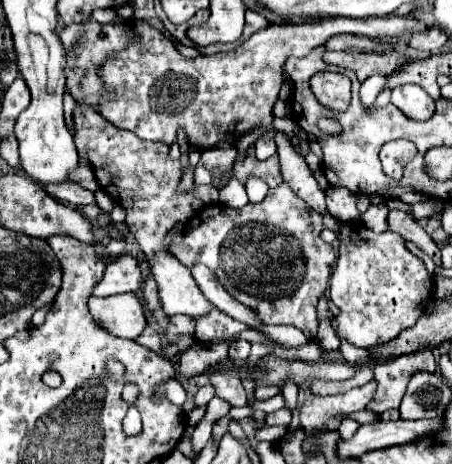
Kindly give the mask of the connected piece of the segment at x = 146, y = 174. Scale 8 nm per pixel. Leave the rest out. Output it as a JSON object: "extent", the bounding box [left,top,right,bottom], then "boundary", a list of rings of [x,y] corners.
{"extent":[73,103,219,317],"boundary":[[[77,103],[73,109],[73,137],[77,145],[79,157],[85,157],[95,173],[99,187],[111,195],[111,199],[123,207],[125,225],[129,233],[141,245],[145,253],[151,273],[157,281],[157,291],[161,299],[161,307],[165,315],[185,313],[191,317],[207,315],[213,305],[205,299],[201,289],[197,287],[191,271],[181,265],[175,255],[171,255],[169,245],[163,243],[165,235],[177,221],[187,221],[195,209],[193,201],[199,199],[205,205],[213,205],[219,201],[219,191],[213,183],[209,185],[193,185],[191,189],[179,189],[181,181],[181,163],[169,157],[169,145],[159,141],[143,141],[131,131],[123,131],[107,119],[103,119],[91,105]]]}

